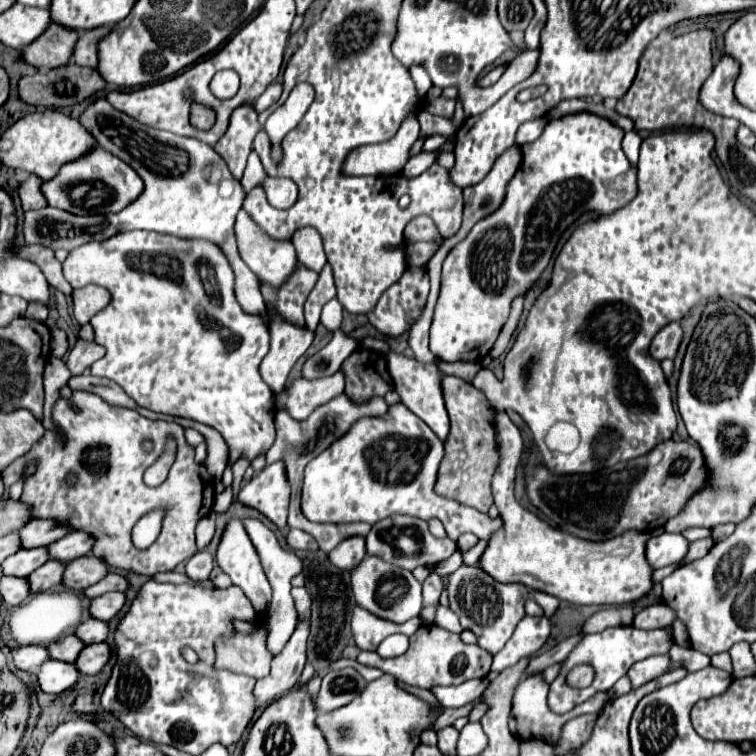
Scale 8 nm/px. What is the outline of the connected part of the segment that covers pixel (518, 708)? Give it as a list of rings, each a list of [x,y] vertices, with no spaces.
[[[534,673],[534,675],[528,675],[524,677],[524,681],[520,681],[512,693],[512,709],[510,709],[510,719],[508,719],[508,727],[512,731],[512,735],[516,733],[516,737],[520,737],[522,741],[528,741],[528,739],[538,739],[538,741],[546,741],[550,745],[558,745],[560,741],[560,733],[562,733],[562,727],[578,717],[578,715],[584,715],[584,713],[600,713],[600,709],[608,703],[608,693],[596,693],[594,697],[590,697],[587,701],[584,701],[582,705],[578,705],[576,709],[572,709],[570,713],[566,715],[556,715],[548,709],[546,705],[546,695],[548,695],[548,683],[544,681],[542,673]]]

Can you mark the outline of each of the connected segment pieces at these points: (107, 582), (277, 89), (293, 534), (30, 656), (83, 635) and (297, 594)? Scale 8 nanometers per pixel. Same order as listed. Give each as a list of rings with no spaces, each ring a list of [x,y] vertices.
[[[108,573],[102,581],[98,581],[96,585],[88,587],[84,593],[94,599],[94,597],[100,597],[104,593],[110,593],[110,591],[126,591],[128,589],[128,579],[118,575],[118,573]]]
[[[274,81],[274,83],[272,83],[256,101],[254,101],[254,111],[256,111],[256,113],[266,111],[272,103],[278,101],[280,93],[282,93],[282,85],[280,85],[280,81]]]
[[[290,529],[286,539],[288,539],[288,545],[292,549],[308,549],[308,551],[316,551],[318,549],[318,543],[308,533],[304,533],[300,529]]]
[[[24,645],[14,651],[14,663],[24,671],[38,671],[48,659],[48,649],[44,645]]]
[[[92,617],[92,619],[84,621],[84,623],[76,629],[76,635],[78,635],[86,645],[106,641],[106,637],[108,637],[108,623]]]
[[[292,587],[292,597],[298,613],[300,623],[310,623],[310,607],[312,607],[312,597],[306,591],[306,587]]]

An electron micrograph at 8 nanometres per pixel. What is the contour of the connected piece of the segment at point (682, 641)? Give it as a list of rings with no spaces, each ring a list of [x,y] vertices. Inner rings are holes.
[[[674,621],[674,623],[672,623],[672,629],[674,629],[675,643],[680,646],[691,648],[686,626],[680,625],[680,621]]]

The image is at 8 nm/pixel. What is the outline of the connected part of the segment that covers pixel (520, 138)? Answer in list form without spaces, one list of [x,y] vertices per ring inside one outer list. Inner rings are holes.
[[[540,117],[540,119],[534,119],[534,121],[524,123],[524,125],[518,129],[518,133],[516,133],[516,143],[518,143],[518,145],[524,145],[524,143],[536,141],[536,137],[542,135],[546,123],[548,123],[548,117]]]

